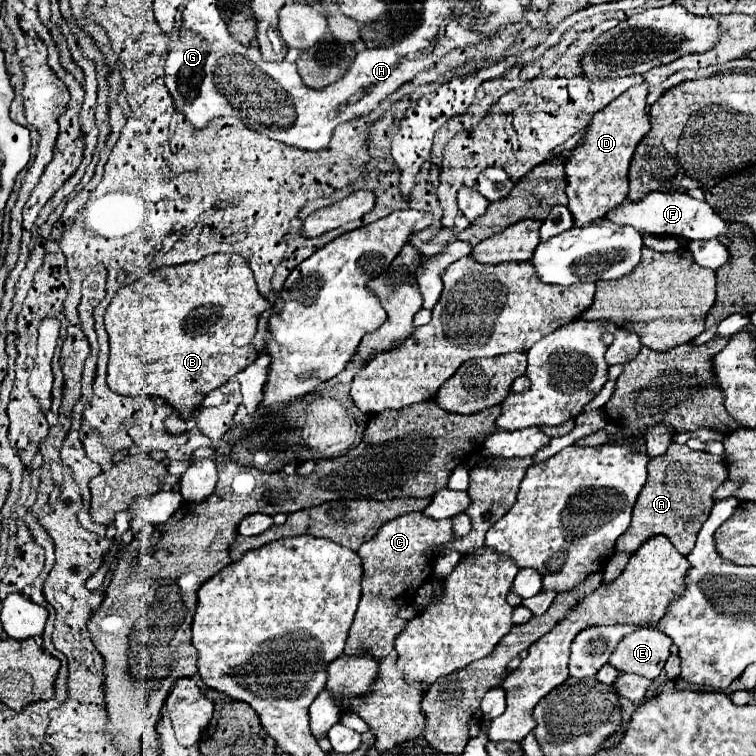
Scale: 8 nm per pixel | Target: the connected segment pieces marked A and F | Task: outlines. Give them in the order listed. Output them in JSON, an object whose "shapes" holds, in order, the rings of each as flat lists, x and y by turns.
{"shapes":[[[674,444,674,446,670,446,668,454,652,458,648,464,648,480,646,480,646,484,636,500,634,512,632,512,632,522,630,522,626,534,620,536,620,542,616,544,616,552,634,554,648,538,662,534,676,546,676,550,680,554,684,554,684,556,690,554,694,548,694,542,696,542,696,534,702,528,702,524,708,520,710,510,714,506,712,494,726,478,728,478,728,468,726,468,726,464,722,464,722,460,718,456,708,454,708,452,694,452,686,444]],[[650,192,640,202,624,200,620,206,610,210,606,218,620,226,632,226,640,234,648,232,656,236,676,236,676,238,686,238,686,240,710,240,728,232,728,224,712,210,708,202,700,202,688,196,686,192,666,192,666,194]]]}

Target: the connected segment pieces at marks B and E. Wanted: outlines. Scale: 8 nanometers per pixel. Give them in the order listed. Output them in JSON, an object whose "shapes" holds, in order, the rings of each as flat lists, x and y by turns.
{"shapes":[[[212,254,212,256,206,256,198,262,192,262,192,264,180,264,180,266,168,266,168,268,160,268,144,278,140,278,138,282,132,282,128,286,122,286,116,296,112,298,110,306,106,308,106,314,104,314,104,326,106,326,106,332,110,336,110,360,108,360,108,388,120,396,137,397,141,394,147,394,150,396,160,396,164,398,168,404,172,404,182,418,190,420,192,418,192,412,202,404,202,400,206,397,206,394,222,384,226,384,234,374,238,374,240,370,248,368,256,358,258,354,254,352,252,348,252,338,256,334,256,324,258,324,258,316,268,310,270,304,264,296,260,296,260,292,256,290,256,282,254,282,254,276,252,276,252,270,248,268,248,262,246,258,242,258,240,254]],[[640,628,618,644,616,652,610,658,610,664,620,672,640,674,644,678,658,678,664,670,664,664,670,656,672,640,654,630,654,628]]]}

